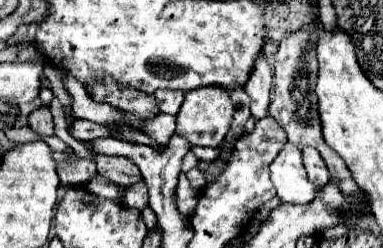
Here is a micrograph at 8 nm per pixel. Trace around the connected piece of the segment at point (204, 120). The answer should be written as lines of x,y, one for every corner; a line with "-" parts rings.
202,88
186,92
186,100
176,116
176,132
186,136
194,146
218,146
232,122
232,100
218,96
220,88

